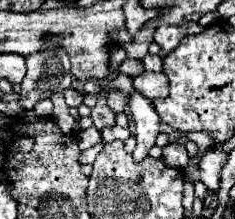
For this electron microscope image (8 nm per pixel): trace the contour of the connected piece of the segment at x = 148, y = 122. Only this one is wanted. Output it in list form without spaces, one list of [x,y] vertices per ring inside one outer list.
[[[134,93],[130,97],[128,107],[130,107],[132,117],[136,121],[136,129],[134,129],[136,149],[134,149],[132,157],[136,161],[142,161],[144,157],[148,157],[148,151],[156,143],[156,137],[160,133],[160,117],[156,115],[156,111],[152,107],[152,101],[144,99],[140,93]]]

